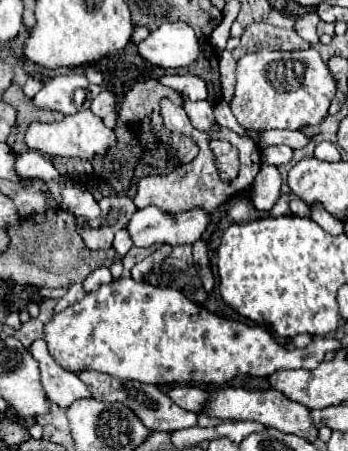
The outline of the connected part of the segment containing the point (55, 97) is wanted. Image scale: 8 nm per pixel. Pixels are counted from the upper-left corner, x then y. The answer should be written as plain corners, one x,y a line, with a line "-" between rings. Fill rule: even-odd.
62,74
62,76
56,76
52,78
34,98
32,98
32,104
38,106
38,108
44,108
44,110
54,110
54,112
60,112
64,116
68,114
74,114
78,108
74,106
74,100
72,100
72,94
76,88
86,88
88,90
88,96
86,96
86,106
90,104
90,100
102,92
102,90
112,90
110,84
104,80
102,86
92,86
86,76
82,74

